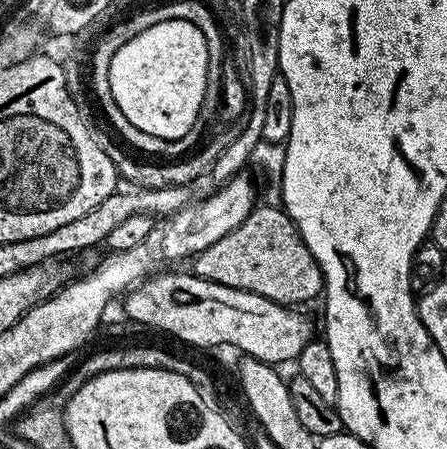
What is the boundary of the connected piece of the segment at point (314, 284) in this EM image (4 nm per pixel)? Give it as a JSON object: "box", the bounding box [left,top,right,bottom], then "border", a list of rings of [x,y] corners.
{"box":[194,205,324,308],"border":[[[257,205],[234,232],[226,232],[222,240],[195,255],[194,273],[207,283],[257,293],[289,308],[298,304],[295,302],[319,299],[324,293],[320,265],[314,260],[310,248],[306,248],[288,211],[276,206]]]}

